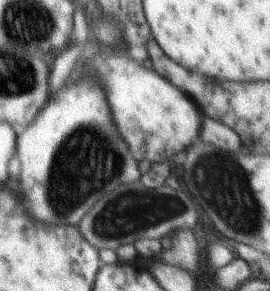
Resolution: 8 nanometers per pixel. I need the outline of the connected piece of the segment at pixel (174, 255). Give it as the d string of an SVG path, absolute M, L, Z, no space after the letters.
M179 229L177 236L173 238L171 250L164 251L163 258L169 264L189 271L193 275L203 272L200 268L200 262L202 261L201 250L197 246L191 230L185 231Z

